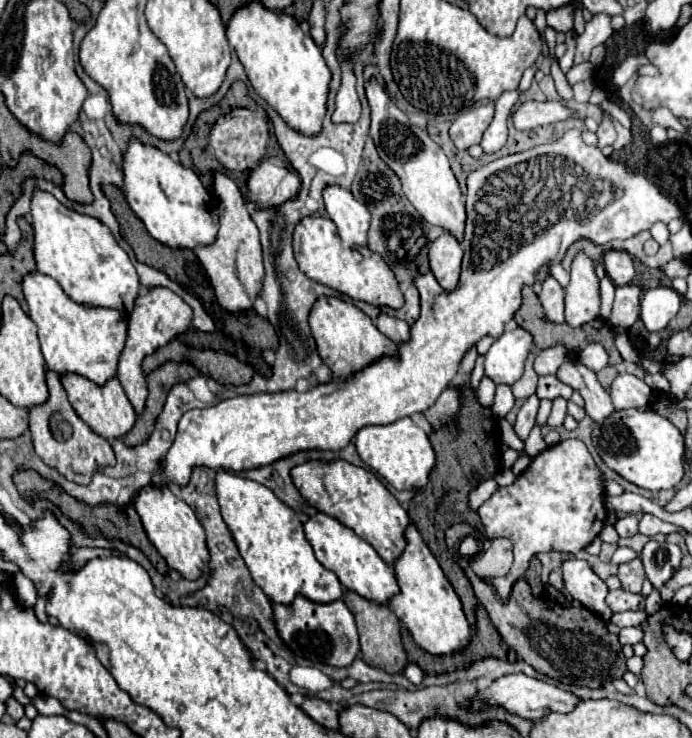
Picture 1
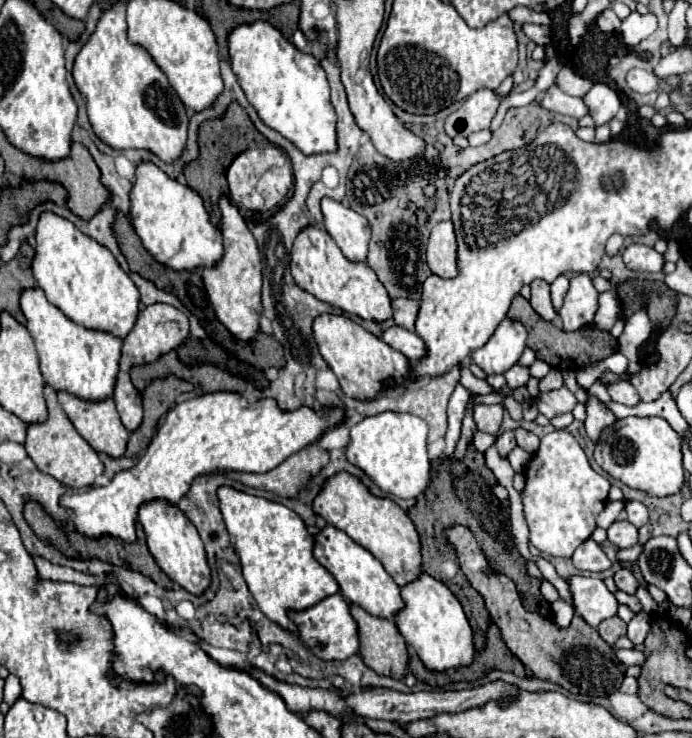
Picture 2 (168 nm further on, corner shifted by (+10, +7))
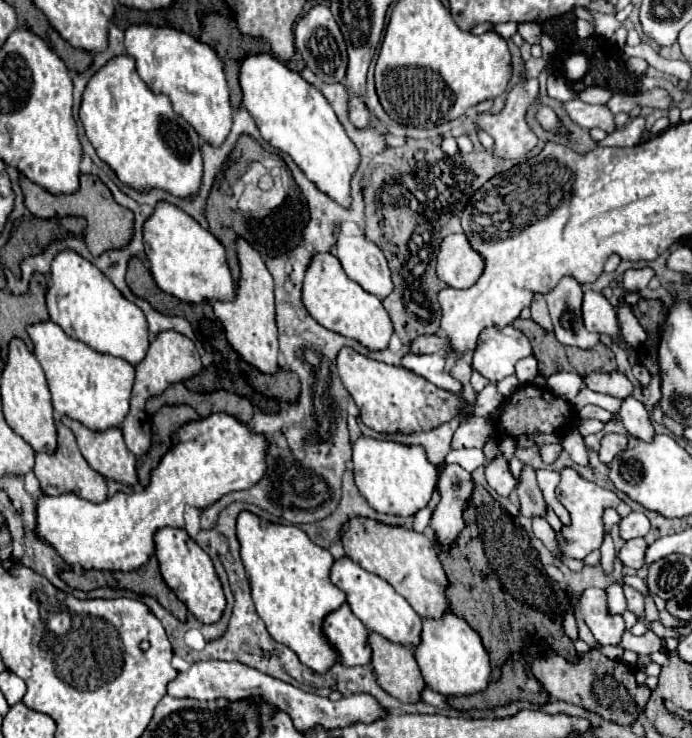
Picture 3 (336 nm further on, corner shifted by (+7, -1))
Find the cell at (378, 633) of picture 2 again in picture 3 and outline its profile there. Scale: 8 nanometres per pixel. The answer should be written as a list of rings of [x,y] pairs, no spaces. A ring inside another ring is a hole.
[[[377,632],[369,634],[369,644],[373,648],[371,666],[379,686],[401,702],[417,702],[425,682],[413,650],[409,646],[393,644]]]

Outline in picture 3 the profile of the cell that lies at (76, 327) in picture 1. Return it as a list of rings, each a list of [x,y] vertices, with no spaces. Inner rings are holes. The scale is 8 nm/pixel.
[[[53,320],[27,326],[33,340],[35,356],[45,370],[47,384],[53,396],[53,408],[59,416],[79,420],[91,430],[107,430],[123,422],[129,412],[129,396],[133,386],[133,366],[117,356],[101,354],[91,346],[67,336]]]

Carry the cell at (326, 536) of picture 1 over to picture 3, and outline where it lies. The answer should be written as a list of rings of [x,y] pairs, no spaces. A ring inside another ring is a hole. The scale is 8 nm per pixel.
[[[343,556],[343,558],[337,558],[331,566],[331,582],[347,594],[347,604],[351,606],[353,614],[369,630],[385,636],[389,642],[395,642],[395,644],[405,644],[405,646],[417,646],[419,644],[421,618],[409,606],[409,602],[399,592],[395,592],[395,588],[387,580],[379,578],[377,574],[363,570],[349,556]]]

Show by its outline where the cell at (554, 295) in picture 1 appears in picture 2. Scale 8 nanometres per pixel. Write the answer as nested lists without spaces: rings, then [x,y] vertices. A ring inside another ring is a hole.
[[[534,280],[532,284],[532,298],[530,298],[530,304],[532,308],[548,322],[552,322],[556,318],[556,312],[552,308],[552,302],[550,302],[550,284],[548,282],[542,282],[542,280]]]

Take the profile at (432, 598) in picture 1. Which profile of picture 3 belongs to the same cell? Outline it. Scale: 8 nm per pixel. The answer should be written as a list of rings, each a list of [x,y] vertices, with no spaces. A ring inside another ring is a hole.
[[[445,612],[439,620],[423,618],[421,642],[413,652],[427,686],[443,696],[475,694],[477,690],[485,690],[489,682],[489,656],[481,644],[479,634],[453,612]]]

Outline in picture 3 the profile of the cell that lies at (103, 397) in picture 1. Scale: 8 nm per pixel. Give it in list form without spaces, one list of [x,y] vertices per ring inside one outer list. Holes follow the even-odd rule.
[[[63,416],[61,420],[75,434],[79,450],[93,470],[97,470],[103,478],[113,478],[129,486],[137,482],[137,474],[135,474],[137,458],[125,446],[123,434],[117,426],[99,432],[67,416]]]

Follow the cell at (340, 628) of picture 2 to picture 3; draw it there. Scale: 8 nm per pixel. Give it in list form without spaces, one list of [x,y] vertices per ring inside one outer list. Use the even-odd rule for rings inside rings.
[[[341,604],[323,620],[323,636],[337,650],[343,666],[365,666],[371,662],[371,648],[367,642],[369,630],[351,612],[349,604]]]

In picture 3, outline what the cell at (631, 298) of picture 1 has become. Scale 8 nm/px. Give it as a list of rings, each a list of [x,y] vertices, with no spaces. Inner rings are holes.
[[[563,278],[547,294],[547,304],[561,344],[593,348],[599,342],[599,334],[585,330],[581,324],[581,284],[575,278]]]

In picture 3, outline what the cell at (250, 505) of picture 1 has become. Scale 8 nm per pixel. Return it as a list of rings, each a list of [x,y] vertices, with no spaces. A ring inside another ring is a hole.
[[[247,510],[239,512],[239,516],[237,516],[237,540],[241,544],[241,560],[243,560],[245,572],[249,576],[249,582],[251,582],[251,596],[253,596],[257,614],[265,622],[273,640],[289,646],[299,656],[299,660],[305,666],[309,666],[311,670],[315,670],[315,672],[329,670],[337,662],[337,652],[323,638],[321,622],[329,612],[333,612],[335,608],[339,608],[345,602],[345,592],[339,590],[329,580],[329,568],[335,558],[325,548],[313,544],[299,526],[269,524],[267,528],[263,528],[261,518]]]

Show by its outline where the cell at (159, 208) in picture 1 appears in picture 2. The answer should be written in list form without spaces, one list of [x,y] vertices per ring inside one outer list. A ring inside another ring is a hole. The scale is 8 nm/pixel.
[[[142,162],[136,168],[136,184],[130,194],[130,216],[132,226],[150,256],[170,270],[210,268],[224,254],[222,234],[212,226],[202,198],[192,188],[168,178],[150,162]]]

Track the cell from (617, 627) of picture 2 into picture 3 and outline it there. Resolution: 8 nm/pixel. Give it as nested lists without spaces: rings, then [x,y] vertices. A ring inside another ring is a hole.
[[[625,630],[619,646],[625,650],[633,650],[637,654],[651,654],[651,652],[661,650],[661,638],[651,630],[643,636],[633,636],[629,630]]]

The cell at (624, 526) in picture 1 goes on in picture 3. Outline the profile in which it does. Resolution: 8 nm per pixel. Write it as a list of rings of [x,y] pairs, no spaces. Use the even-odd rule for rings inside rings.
[[[631,538],[623,544],[623,548],[619,550],[619,560],[625,566],[631,568],[641,568],[643,566],[643,554],[645,554],[647,542],[643,538]]]

